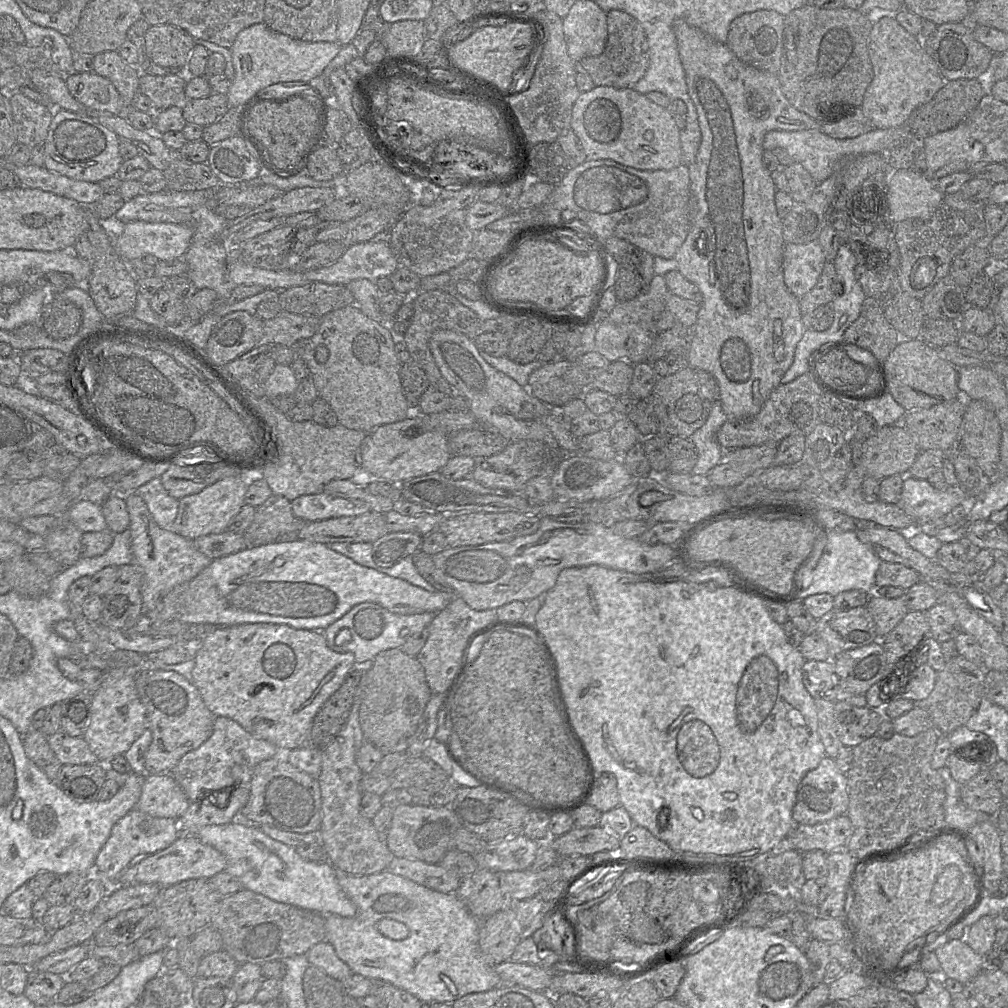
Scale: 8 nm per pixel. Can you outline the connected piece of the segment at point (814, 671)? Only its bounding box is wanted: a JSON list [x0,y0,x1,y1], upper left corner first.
[802,660,842,701]

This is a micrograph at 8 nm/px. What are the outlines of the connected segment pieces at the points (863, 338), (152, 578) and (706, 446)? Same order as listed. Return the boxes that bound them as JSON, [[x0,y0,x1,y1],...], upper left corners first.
[[843,297,901,361],[124,493,213,616],[689,401,728,476]]

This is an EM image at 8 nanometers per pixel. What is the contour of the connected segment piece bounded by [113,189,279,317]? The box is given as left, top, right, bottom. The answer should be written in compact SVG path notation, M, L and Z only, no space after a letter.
M165 189L156 193L140 193L125 201L124 205L114 214L113 221L122 224L140 220L152 223L169 222L190 225L193 228L193 236L189 248L183 256L188 264L188 271L185 275L192 280L197 289L210 288L217 293L217 307L213 313L220 317L239 310L256 315L257 306L263 301L276 300L279 291L264 289L254 296L233 304L225 303L237 285L231 281L228 274L229 247L223 240L226 219L215 212L217 205L219 204L215 201L215 189L190 191Z

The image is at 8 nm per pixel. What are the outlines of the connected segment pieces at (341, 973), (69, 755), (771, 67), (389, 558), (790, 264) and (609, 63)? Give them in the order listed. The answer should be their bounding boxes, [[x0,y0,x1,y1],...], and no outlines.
[[306,942,352,982],[47,730,100,765],[726,10,784,75],[372,532,423,568],[783,240,827,299],[579,10,649,89]]

